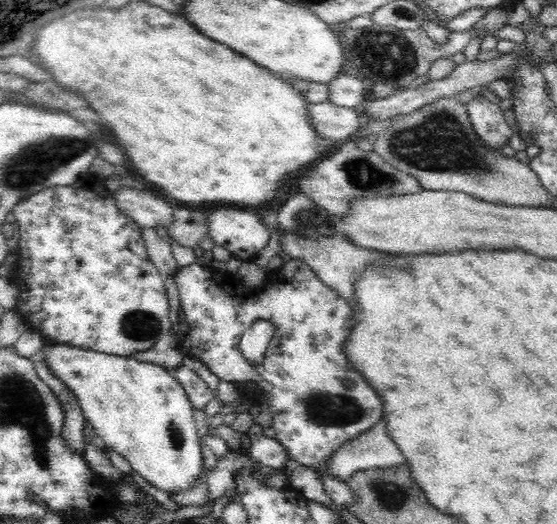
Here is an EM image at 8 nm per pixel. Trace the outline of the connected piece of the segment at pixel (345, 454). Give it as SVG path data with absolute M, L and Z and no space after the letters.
M382 419L381 422L376 423L371 429L343 443L339 447L339 451L335 451L326 463L326 470L323 470L319 475L321 477L331 475L335 479L346 481L356 471L396 466L405 461L405 456L401 454L401 450L397 448L397 444L392 441L386 423Z

